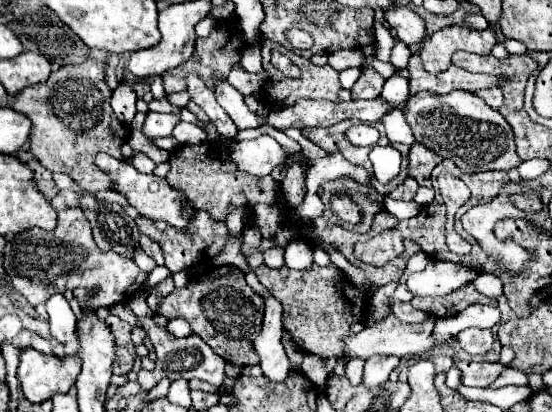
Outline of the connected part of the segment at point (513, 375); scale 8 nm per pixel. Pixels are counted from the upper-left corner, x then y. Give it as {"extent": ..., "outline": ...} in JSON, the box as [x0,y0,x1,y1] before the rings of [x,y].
{"extent":[487,368,529,390],"outline":[[[505,368],[505,370],[501,372],[501,376],[499,376],[499,378],[497,378],[493,384],[489,384],[487,388],[495,390],[495,388],[509,386],[509,384],[515,384],[515,386],[525,386],[525,384],[529,384],[529,376],[527,376],[527,374],[523,374],[523,372],[519,372],[519,370]]]}

